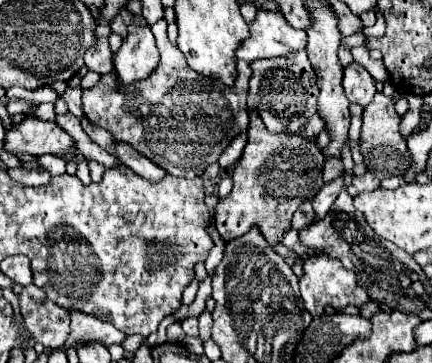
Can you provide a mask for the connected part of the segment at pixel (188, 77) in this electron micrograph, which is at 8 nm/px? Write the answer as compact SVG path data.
M160 19L158 23L150 26L155 40L158 41L160 63L148 79L136 83L134 87L118 87L114 83L112 71L110 75L104 75L92 89L82 91L82 109L92 123L110 131L118 141L126 141L128 145L132 145L152 163L162 167L168 175L194 179L200 177L210 163L218 161L232 137L248 131L250 119L246 111L246 87L250 79L250 65L246 61L238 61L238 79L232 89L218 83L216 79L206 79L204 75L198 75L194 69L190 69L184 61L182 51L178 51L178 47L168 41L167 26L166 19Z

